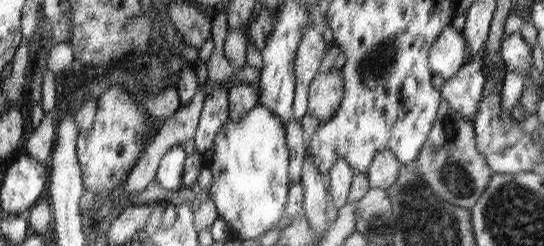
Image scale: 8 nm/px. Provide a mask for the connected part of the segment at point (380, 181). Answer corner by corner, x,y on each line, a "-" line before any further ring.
378,151
366,172
370,188
387,191
396,182
402,167
392,151

